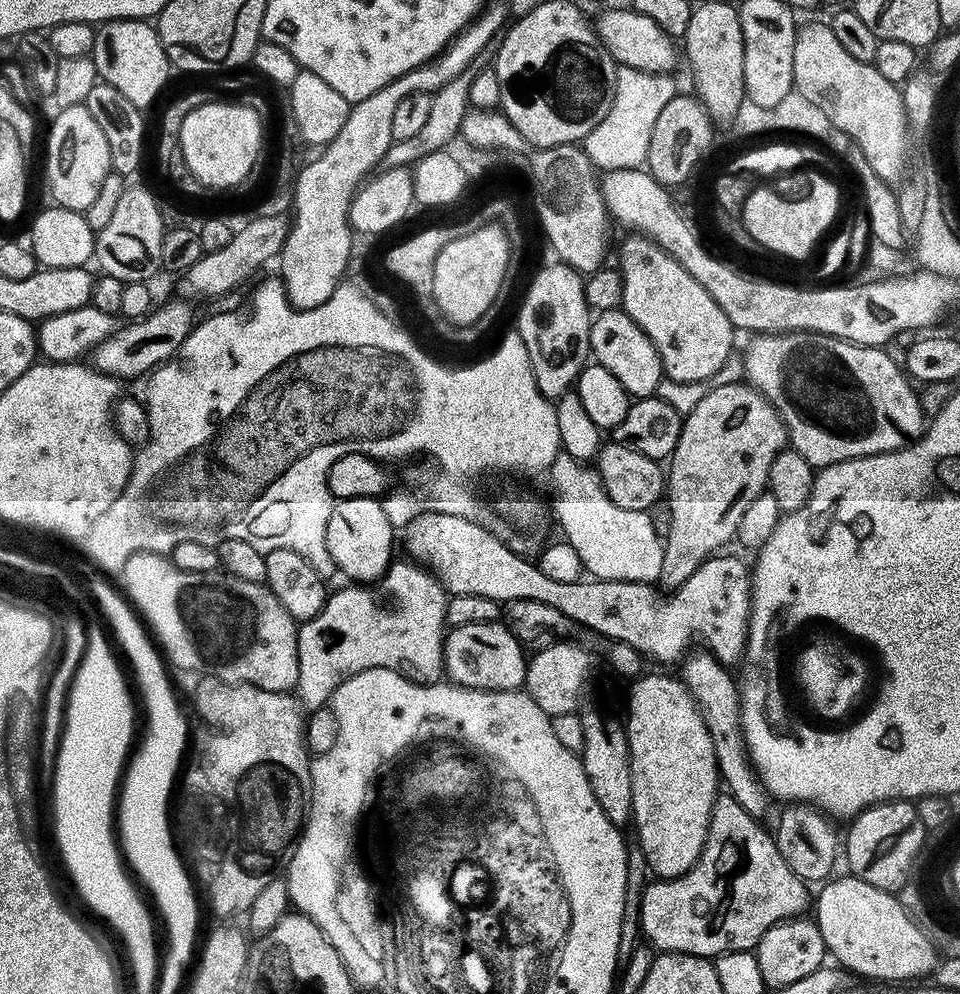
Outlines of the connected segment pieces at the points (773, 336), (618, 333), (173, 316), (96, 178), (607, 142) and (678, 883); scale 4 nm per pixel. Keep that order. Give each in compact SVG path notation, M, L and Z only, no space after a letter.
M769 332L767 334L757 335L755 338L749 340L752 341L749 342L748 349L742 353L744 376L747 383L751 384L756 391L764 395L775 406L776 413L782 418L784 429L788 432L791 447L798 454L802 454L802 458L806 458L806 462L810 462L813 469L828 468L830 465L837 464L843 460L857 460L863 456L893 452L917 440L924 432L926 417L924 411L920 408L920 397L917 389L915 387L912 389L908 385L910 380L906 375L905 369L899 363L896 365L884 353L885 349L883 347L867 348L865 344L851 344L845 340L839 340L833 336L818 334L817 332Z
M620 308L599 313L590 326L588 350L591 359L601 364L627 390L629 397L656 396L665 379L664 367L654 342Z
M176 300L173 304L164 304L155 309L143 320L127 323L110 338L106 338L91 353L90 364L97 372L105 372L108 376L125 378L124 376L147 377L153 368L160 367L172 359L176 349L184 342L185 336L192 331L194 319L192 312Z
M82 104L57 111L56 121L48 132L48 188L57 205L75 212L85 212L94 202L102 182L112 171L110 146L98 127L98 122L90 118L90 110Z
M624 65L617 67L611 106L582 142L582 149L597 169L640 168L647 161L650 130L663 107L678 94L673 78L669 73L644 72Z
M717 795L698 862L694 862L686 874L673 880L656 878L646 884L642 894L640 931L657 953L681 952L715 958L727 952L750 952L770 926L803 917L807 908L809 911L809 885L786 866L786 858L782 858L778 850L775 835L769 829L767 832L760 823L757 817L746 814L734 797Z

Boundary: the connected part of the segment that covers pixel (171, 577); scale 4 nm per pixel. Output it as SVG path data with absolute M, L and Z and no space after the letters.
M139 552L125 562L122 569L127 599L138 609L139 615L156 631L163 655L180 668L193 668L200 674L211 674L229 684L253 684L271 692L291 693L298 682L298 650L296 649L297 621L274 598L268 585L246 582L234 574L217 570L195 572L182 570L167 555L159 552Z

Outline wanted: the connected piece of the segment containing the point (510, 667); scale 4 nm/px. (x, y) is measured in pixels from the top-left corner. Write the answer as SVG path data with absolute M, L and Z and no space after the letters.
M503 623L453 627L444 638L444 670L451 683L487 692L511 692L524 687L525 649Z

